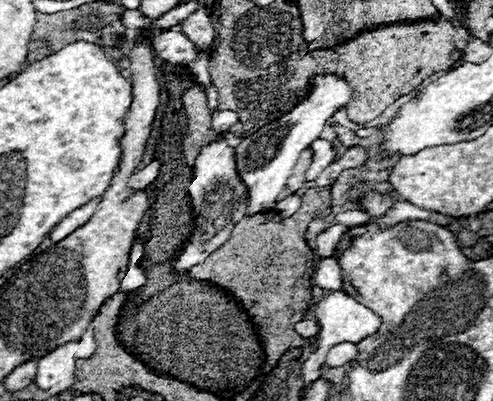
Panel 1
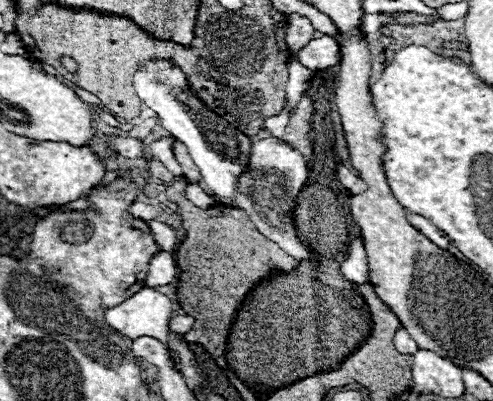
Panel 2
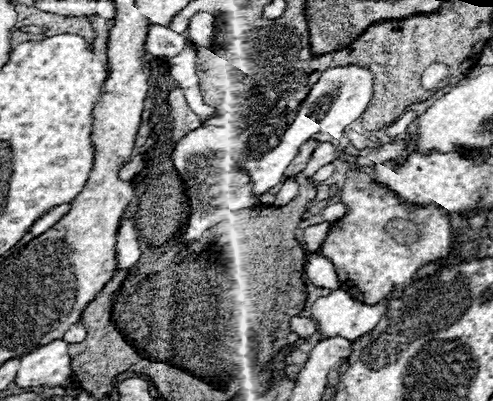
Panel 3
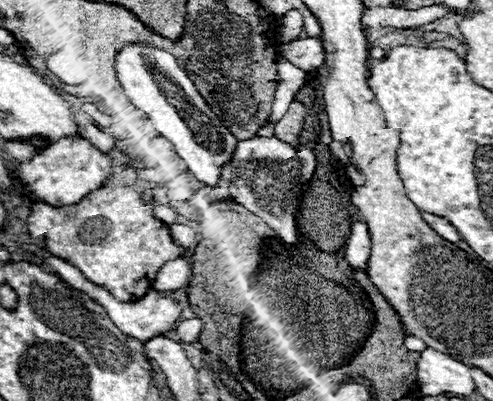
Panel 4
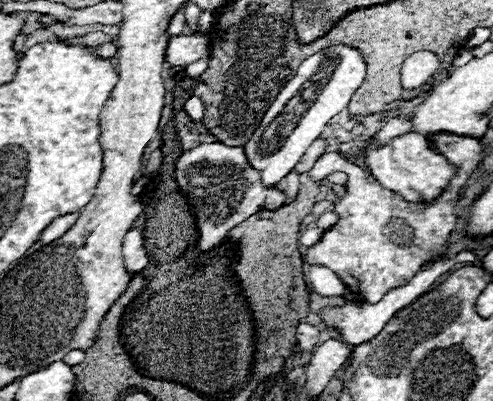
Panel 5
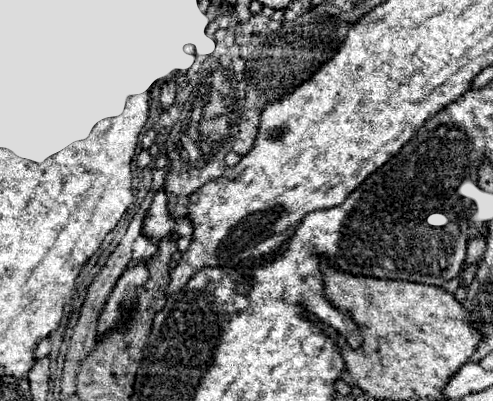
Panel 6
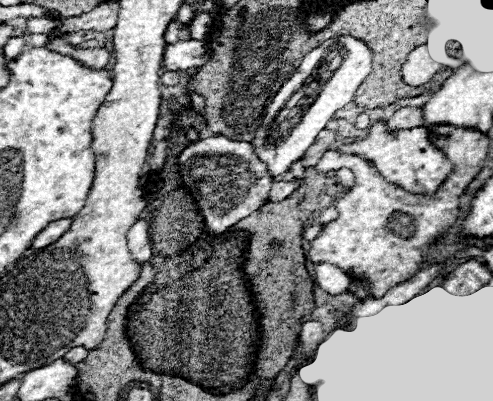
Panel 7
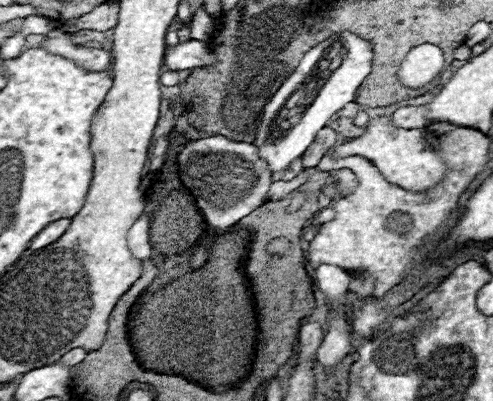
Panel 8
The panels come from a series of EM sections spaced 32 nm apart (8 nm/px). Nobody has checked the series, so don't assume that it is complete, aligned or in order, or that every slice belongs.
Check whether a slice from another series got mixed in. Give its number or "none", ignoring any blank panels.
6

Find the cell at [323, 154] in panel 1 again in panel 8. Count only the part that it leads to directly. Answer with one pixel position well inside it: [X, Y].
[376, 229]

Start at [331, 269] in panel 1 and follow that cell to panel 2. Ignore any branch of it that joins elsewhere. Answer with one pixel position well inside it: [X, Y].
[163, 270]

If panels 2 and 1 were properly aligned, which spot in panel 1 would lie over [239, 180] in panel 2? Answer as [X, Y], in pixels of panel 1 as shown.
[248, 186]

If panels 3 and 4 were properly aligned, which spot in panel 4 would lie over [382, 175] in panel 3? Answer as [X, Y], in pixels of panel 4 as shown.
[96, 180]

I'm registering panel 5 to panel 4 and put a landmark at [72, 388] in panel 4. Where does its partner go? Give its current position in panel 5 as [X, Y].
[425, 391]

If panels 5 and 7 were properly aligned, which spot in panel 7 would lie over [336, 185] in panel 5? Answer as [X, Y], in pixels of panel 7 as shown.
[341, 180]

